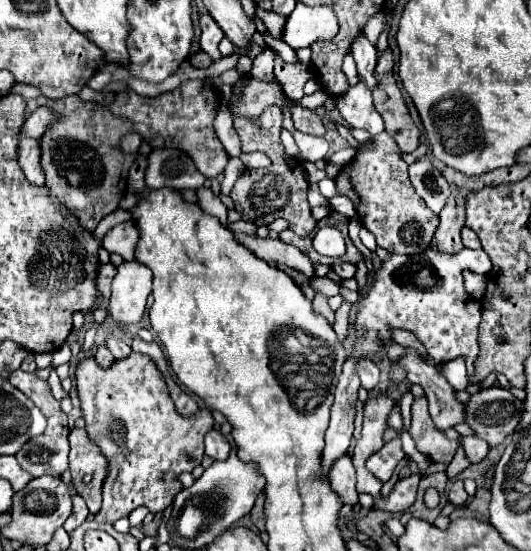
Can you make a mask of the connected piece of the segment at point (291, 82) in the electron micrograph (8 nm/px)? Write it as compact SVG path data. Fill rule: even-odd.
M275 53L275 77L281 83L285 95L293 97L293 101L299 101L305 95L303 85L313 77L313 71L309 71L309 65L305 63L283 63Z

